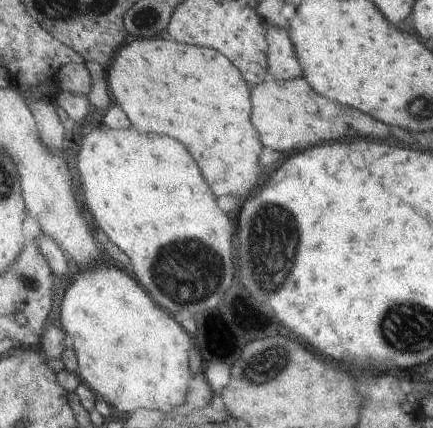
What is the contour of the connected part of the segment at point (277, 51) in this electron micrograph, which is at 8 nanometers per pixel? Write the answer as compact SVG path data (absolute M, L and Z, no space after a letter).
M266 25L265 36L269 43L269 68L275 79L286 81L303 77L301 61L297 58L296 48L288 28Z

